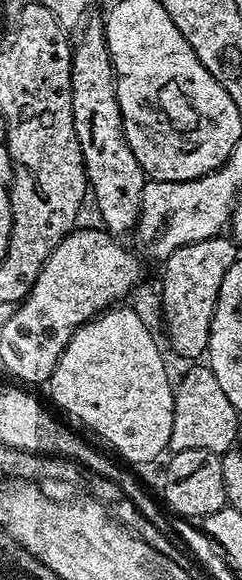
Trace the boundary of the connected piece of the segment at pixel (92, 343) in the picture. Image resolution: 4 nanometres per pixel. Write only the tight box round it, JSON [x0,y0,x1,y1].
[47,307,175,467]

